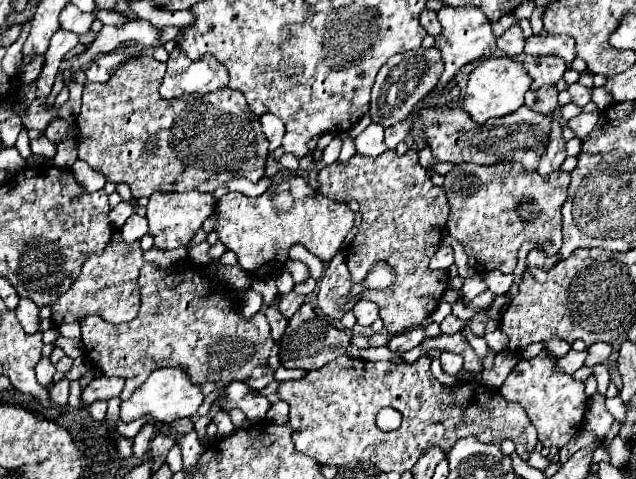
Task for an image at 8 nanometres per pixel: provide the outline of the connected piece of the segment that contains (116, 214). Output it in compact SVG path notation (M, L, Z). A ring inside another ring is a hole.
M121 201L115 209L111 209L111 213L109 213L109 219L111 219L111 223L115 225L115 227L121 227L131 215L135 215L135 213L139 213L139 215L145 215L145 209L143 207L133 207L131 203L127 203L127 201Z

